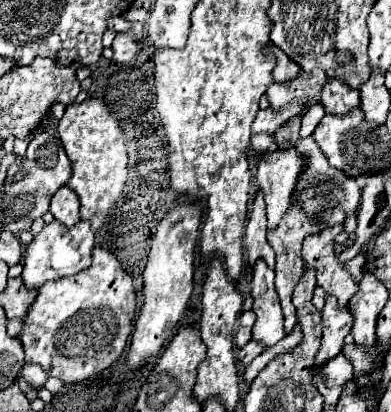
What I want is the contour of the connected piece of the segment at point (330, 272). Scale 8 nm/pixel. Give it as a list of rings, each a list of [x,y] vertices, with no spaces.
[[[336,223],[332,227],[324,227],[318,233],[310,233],[304,241],[302,257],[308,269],[316,269],[318,285],[328,295],[334,295],[340,307],[346,307],[358,291],[358,283],[350,277],[344,263],[340,263],[338,253],[334,249],[334,241],[342,231],[344,223]]]

